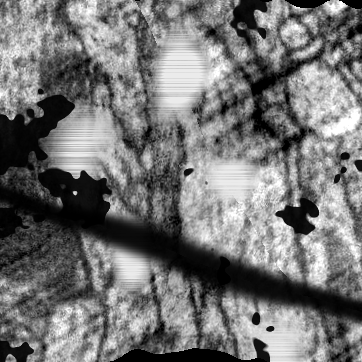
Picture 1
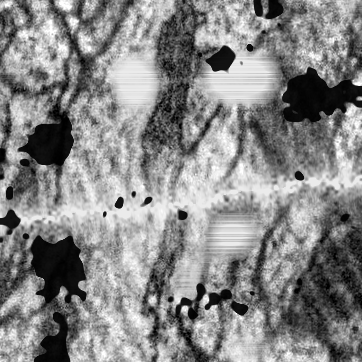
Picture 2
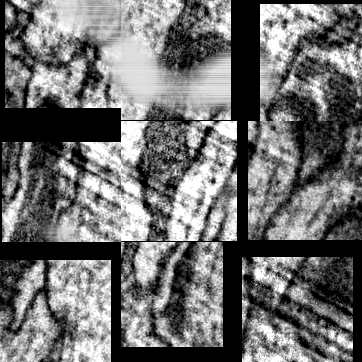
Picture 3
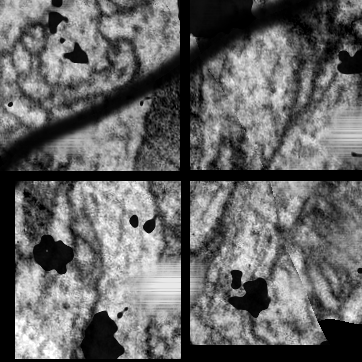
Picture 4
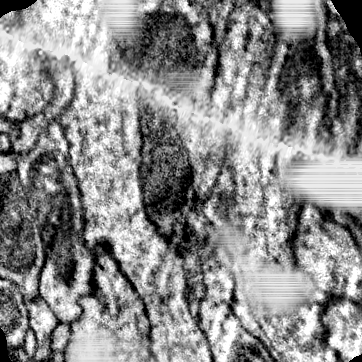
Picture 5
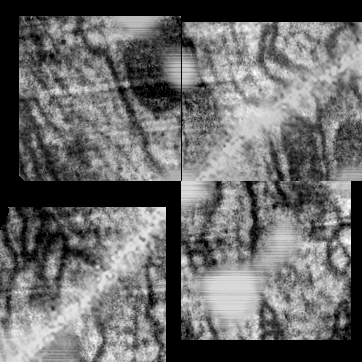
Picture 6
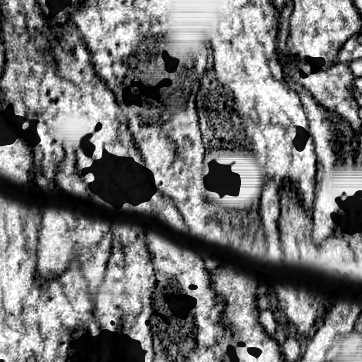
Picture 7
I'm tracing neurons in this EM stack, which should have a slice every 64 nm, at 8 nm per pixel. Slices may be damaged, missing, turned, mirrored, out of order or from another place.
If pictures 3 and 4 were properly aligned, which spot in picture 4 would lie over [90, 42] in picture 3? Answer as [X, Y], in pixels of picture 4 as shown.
[105, 85]

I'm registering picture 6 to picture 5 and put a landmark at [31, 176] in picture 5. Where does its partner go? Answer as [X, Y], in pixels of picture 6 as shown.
[314, 137]

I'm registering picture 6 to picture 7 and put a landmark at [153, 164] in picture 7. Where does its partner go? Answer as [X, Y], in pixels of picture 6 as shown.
[157, 145]

